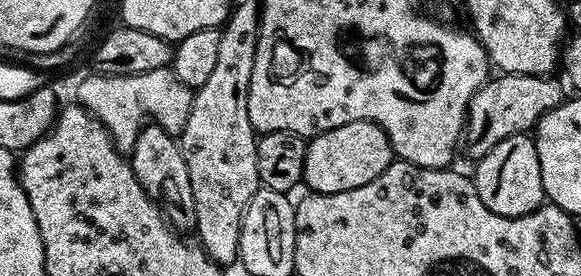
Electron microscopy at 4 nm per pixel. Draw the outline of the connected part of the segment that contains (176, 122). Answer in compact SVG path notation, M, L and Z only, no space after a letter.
M168 67L137 75L91 74L80 83L79 106L86 108L112 134L121 153L131 152L138 133L149 121L176 137L186 125L186 117L190 117L193 88L182 85Z

